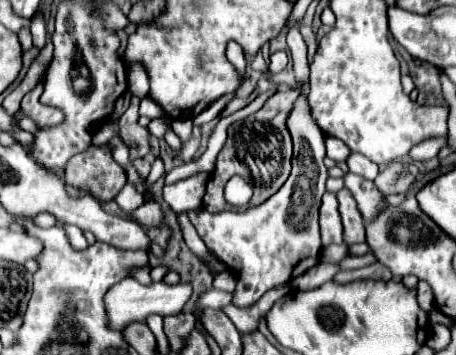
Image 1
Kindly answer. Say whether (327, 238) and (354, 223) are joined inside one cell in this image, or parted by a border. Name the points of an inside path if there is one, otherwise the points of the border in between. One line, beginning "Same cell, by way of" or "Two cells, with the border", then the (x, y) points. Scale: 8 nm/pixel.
Two cells, with the border (336, 193), (342, 224), (344, 225), (345, 243)

